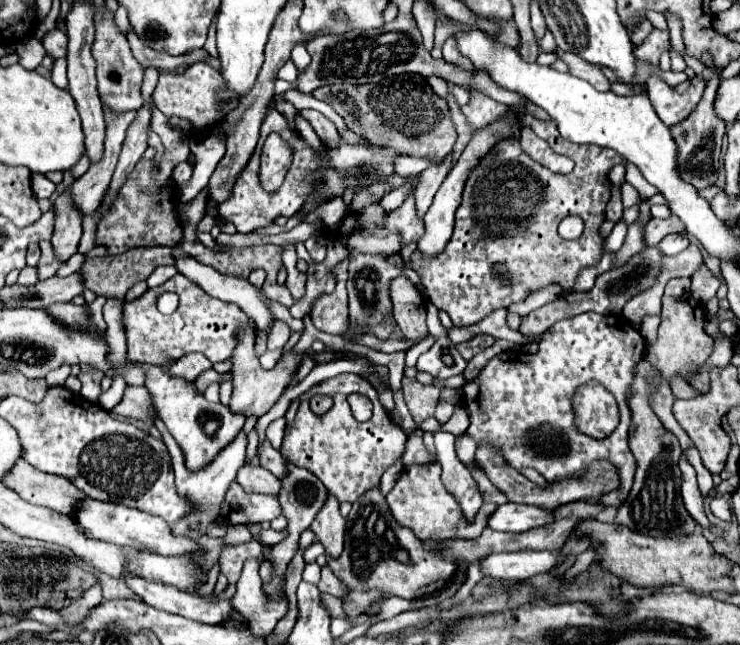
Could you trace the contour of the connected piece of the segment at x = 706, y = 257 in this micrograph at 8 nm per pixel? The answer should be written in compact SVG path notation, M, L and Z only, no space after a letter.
M697 243L697 247L703 251L703 261L705 261L705 265L711 269L711 273L715 273L715 277L719 277L719 279L723 281L723 277L721 277L721 269L719 269L719 259L717 259L717 257L713 257L713 255L709 255L709 253L705 251L705 247L703 247L703 245L699 245L699 243Z

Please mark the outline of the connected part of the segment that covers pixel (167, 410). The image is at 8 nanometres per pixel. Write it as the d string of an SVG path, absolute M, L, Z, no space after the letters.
M135 363L135 365L143 369L145 387L153 399L153 405L159 417L163 419L163 423L167 425L167 429L171 431L171 435L181 445L187 467L191 471L197 471L203 465L207 465L229 441L235 439L235 435L239 433L239 427L243 427L245 415L233 413L229 407L221 403L207 403L207 399L197 391L195 383L183 377L173 377L157 365L143 365L143 363Z

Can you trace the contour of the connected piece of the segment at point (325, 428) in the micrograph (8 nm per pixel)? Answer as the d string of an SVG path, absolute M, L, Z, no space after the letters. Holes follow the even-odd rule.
M343 373L327 379L313 387L313 395L317 395L317 393L325 393L325 395L333 397L335 407L331 407L329 413L325 413L323 417L317 417L309 409L311 391L305 393L299 399L299 405L297 403L295 403L295 407L291 405L289 407L291 411L285 413L287 429L285 429L281 453L293 465L305 467L307 471L313 471L323 481L327 491L331 495L335 495L339 501L353 503L353 501L357 501L357 497L361 493L375 487L379 483L383 471L397 457L401 457L405 453L407 437L401 431L401 427L393 423L389 411L385 411L385 407L381 405L377 389L367 379L363 379L359 375ZM351 393L367 395L369 401L373 403L373 417L369 421L365 421L365 423L355 421L351 407L347 403L347 397ZM293 411L295 411L295 415L289 415Z

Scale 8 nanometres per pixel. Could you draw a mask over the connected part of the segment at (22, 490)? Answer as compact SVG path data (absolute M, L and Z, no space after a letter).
M19 461L11 473L3 479L7 487L17 491L17 495L33 505L43 505L63 515L73 515L81 499L87 499L67 477L43 473L31 467L27 461Z

